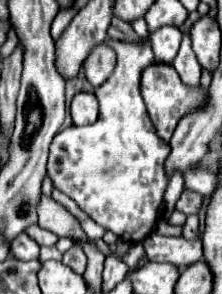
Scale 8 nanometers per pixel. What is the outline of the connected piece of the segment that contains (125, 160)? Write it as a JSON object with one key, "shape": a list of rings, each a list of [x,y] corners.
{"shape":[[[149,38],[141,42],[107,40],[107,46],[115,50],[117,64],[107,82],[95,90],[99,118],[91,126],[69,126],[57,132],[49,152],[47,176],[97,224],[117,236],[125,234],[121,240],[141,242],[157,224],[157,210],[169,182],[163,162],[171,148],[157,136],[139,90],[141,72],[155,62]]]}

